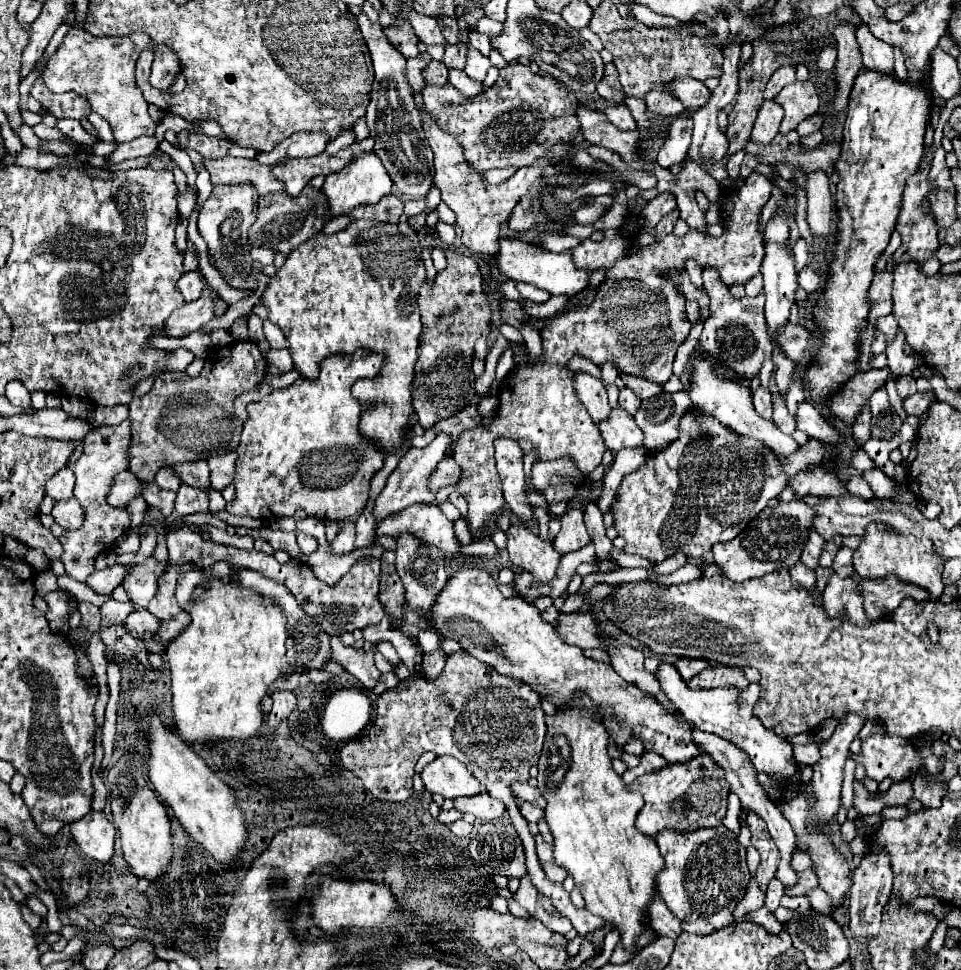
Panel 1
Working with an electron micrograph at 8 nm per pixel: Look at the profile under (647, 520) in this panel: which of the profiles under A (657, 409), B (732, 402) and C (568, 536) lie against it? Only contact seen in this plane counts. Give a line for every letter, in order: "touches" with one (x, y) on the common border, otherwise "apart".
A: touches (676, 437)
B: touches (743, 438)
C: apart

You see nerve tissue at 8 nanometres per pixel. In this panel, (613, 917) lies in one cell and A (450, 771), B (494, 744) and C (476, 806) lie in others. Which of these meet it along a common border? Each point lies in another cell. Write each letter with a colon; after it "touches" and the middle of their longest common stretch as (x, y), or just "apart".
A: apart
B: touches (543, 740)
C: apart

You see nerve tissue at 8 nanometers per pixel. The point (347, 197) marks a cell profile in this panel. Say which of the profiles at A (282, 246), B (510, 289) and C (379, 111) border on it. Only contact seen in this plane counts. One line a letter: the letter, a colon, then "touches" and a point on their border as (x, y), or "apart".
A: touches (325, 202)
B: apart
C: touches (385, 169)

